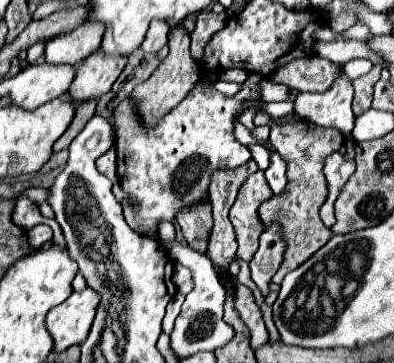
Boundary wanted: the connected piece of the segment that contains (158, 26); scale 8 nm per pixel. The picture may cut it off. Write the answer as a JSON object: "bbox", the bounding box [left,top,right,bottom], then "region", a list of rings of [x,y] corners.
{"bbox":[141,19,171,53],"region":[[[155,19],[151,25],[149,25],[149,31],[145,35],[145,41],[141,43],[141,49],[145,53],[157,53],[161,47],[167,45],[167,37],[169,37],[169,31],[171,27],[161,21],[161,19]]]}

